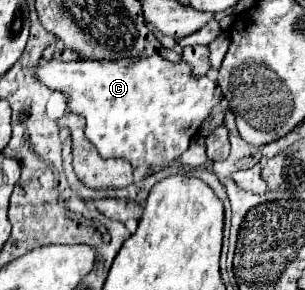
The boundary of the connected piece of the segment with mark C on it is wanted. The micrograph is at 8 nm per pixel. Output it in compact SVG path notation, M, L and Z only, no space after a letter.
M158 55L146 57L146 59L122 59L122 61L68 61L68 63L56 61L56 59L46 61L44 57L40 57L38 67L36 67L36 71L34 71L34 77L36 77L36 81L40 81L42 85L46 85L48 89L60 91L60 93L64 93L64 95L68 97L68 107L70 107L70 111L74 111L74 113L78 113L78 115L82 115L82 117L86 119L86 137L94 143L94 147L98 149L98 153L100 153L102 157L106 157L106 159L110 159L110 157L122 157L122 159L130 161L134 169L140 167L140 165L144 165L144 167L162 167L162 165L172 163L176 157L180 157L180 155L188 149L188 143L190 143L190 139L194 137L194 133L198 131L200 123L210 115L212 107L218 105L218 101L220 101L220 99L214 95L214 89L216 89L216 83L214 83L214 81L210 81L208 77L194 77L194 75L190 75L190 67L188 67L184 61L180 61L178 65L174 65L174 63L170 63L170 61L166 61L166 59L158 57Z

